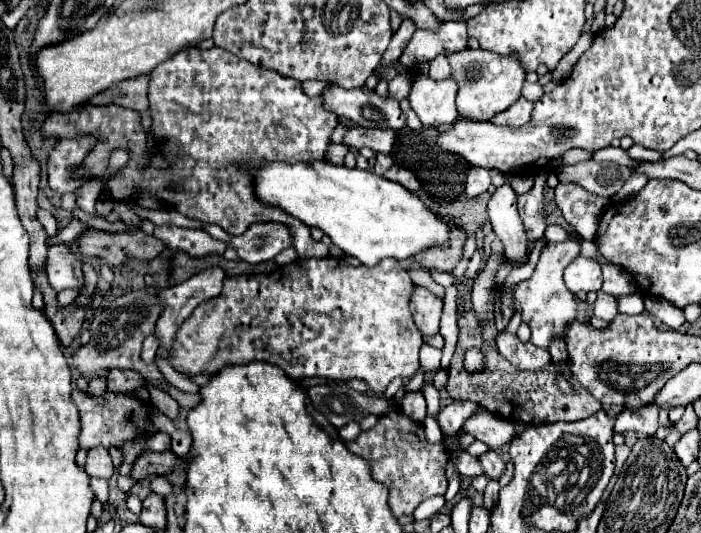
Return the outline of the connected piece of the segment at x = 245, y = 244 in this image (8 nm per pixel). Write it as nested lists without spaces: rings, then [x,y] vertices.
[[[274,221],[252,223],[244,235],[232,237],[230,245],[246,263],[262,263],[292,247],[292,233],[288,225],[278,225]]]

